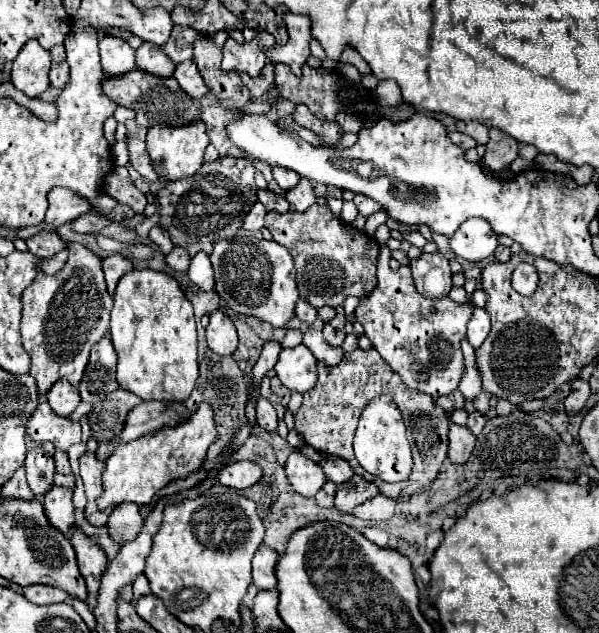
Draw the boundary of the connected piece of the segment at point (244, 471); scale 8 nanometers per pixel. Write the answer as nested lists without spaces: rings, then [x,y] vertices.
[[[232,462],[218,474],[218,482],[232,490],[246,490],[262,478],[262,470],[254,462]]]

